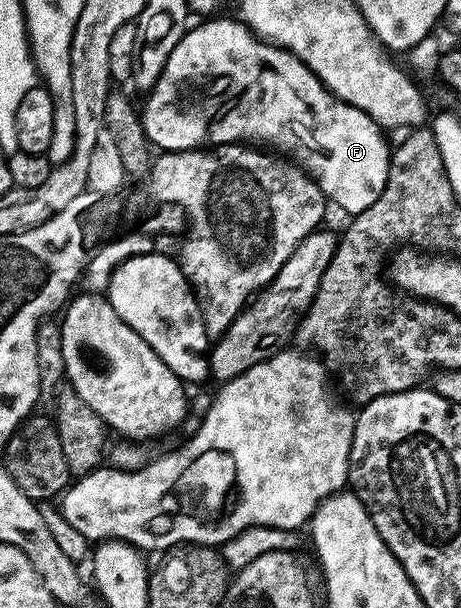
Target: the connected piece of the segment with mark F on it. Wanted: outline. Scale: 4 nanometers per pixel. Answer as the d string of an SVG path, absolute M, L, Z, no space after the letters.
M214 19L203 20L206 22L203 25L196 26L195 29L194 26L187 28L185 35L182 36L180 43L176 47L176 51L172 51L172 55L168 55L168 63L164 67L160 79L154 84L153 89L145 94L146 106L141 106L140 116L142 118L142 126L146 132L146 138L150 140L151 146L157 147L162 151L178 153L181 149L200 149L203 147L217 147L219 145L233 145L235 143L257 143L259 146L269 147L271 150L289 158L293 164L305 171L318 184L320 191L326 196L327 202L334 204L335 201L347 215L362 213L368 207L372 207L372 203L376 203L376 199L380 199L380 193L384 191L384 185L388 183L392 149L388 144L387 134L367 113L352 107L348 103L344 103L336 94L330 92L326 88L326 84L299 57L292 55L287 49L282 49L279 45L271 45L269 41L263 41L257 33L247 29L241 20L210 20Z

